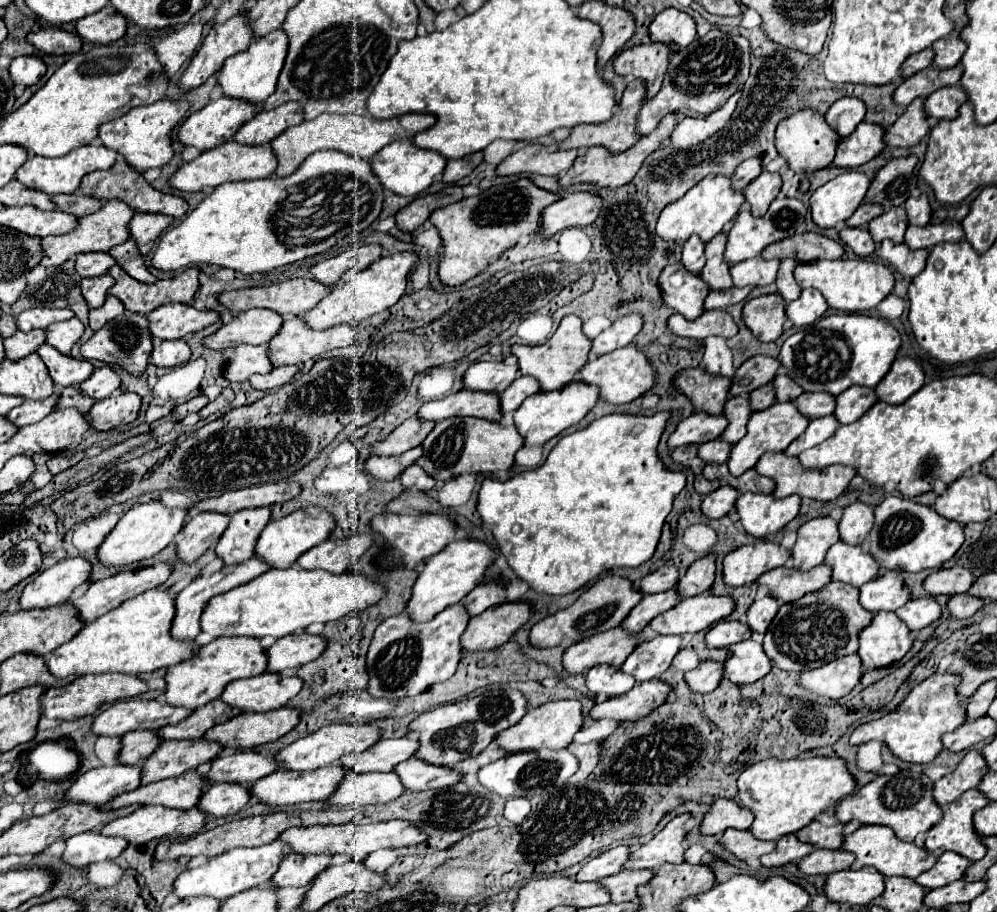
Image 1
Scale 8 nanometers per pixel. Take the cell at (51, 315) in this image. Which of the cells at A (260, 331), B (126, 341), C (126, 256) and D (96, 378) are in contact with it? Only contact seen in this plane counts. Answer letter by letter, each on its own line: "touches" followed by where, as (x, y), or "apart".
A: apart
B: apart
C: apart
D: apart

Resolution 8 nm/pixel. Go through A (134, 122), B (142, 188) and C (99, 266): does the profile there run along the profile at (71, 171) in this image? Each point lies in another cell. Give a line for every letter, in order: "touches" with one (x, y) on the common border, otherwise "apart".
A: touches (108, 148)
B: touches (95, 171)
C: apart

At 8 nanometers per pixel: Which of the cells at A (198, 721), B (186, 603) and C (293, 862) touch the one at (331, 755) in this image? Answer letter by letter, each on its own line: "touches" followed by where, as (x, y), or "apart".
A: apart
B: apart
C: apart

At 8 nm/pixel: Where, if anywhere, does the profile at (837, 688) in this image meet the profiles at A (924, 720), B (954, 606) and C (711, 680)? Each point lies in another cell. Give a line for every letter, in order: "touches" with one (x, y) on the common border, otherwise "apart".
A: apart
B: apart
C: apart

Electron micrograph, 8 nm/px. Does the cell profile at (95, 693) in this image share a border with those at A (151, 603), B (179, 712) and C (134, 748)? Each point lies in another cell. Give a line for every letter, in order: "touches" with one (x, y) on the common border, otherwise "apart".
A: touches (107, 671)
B: touches (125, 699)
C: apart

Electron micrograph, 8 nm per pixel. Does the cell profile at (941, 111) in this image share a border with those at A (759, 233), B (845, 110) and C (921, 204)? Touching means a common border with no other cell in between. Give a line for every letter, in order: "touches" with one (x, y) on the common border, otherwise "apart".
A: apart
B: apart
C: apart

